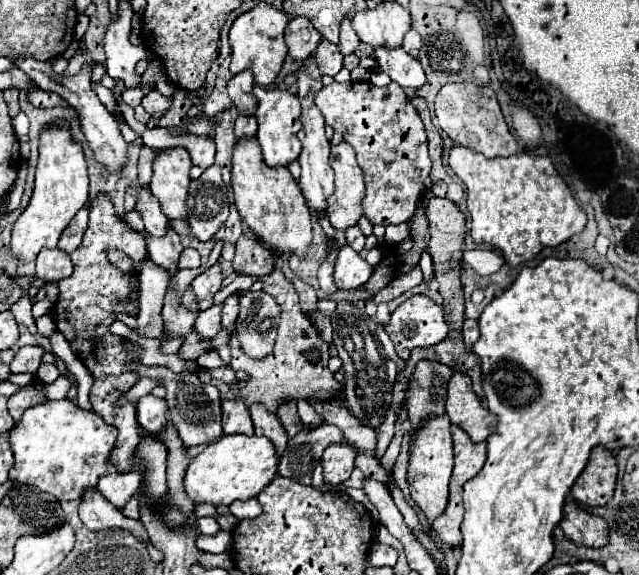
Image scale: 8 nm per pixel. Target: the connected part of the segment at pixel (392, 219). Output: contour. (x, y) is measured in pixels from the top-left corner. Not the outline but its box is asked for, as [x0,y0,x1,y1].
[314,83,432,225]

